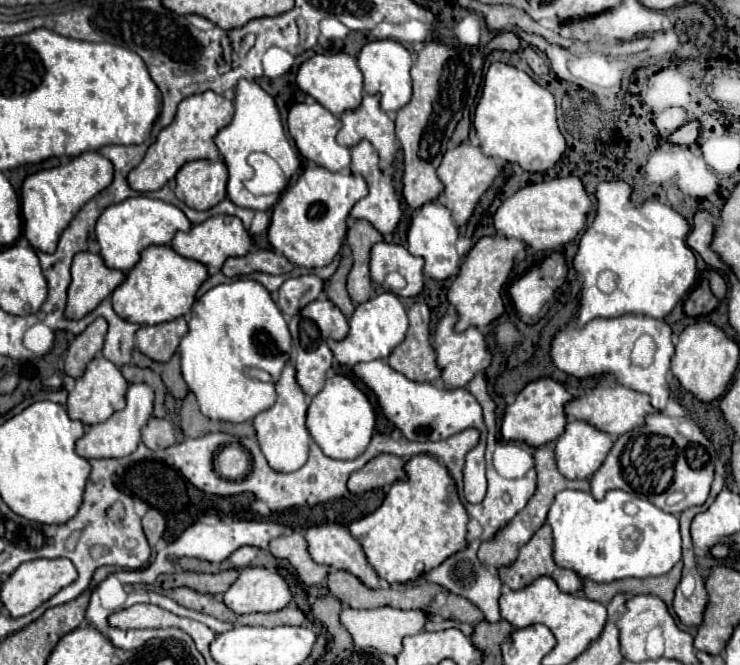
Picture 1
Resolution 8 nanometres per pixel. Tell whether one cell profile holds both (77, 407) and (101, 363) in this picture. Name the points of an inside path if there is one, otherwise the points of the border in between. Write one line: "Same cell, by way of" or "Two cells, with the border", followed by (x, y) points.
Same cell, by way of (91, 406)

